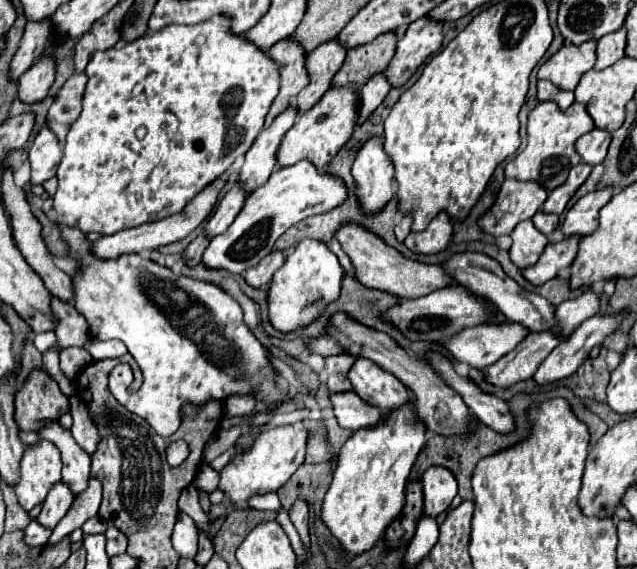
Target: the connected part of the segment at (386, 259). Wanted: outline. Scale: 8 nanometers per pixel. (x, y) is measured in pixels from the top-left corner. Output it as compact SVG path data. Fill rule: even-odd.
M353 224L341 226L337 232L337 240L343 246L343 250L347 252L347 256L351 258L357 280L367 288L383 290L383 292L389 292L399 298L419 298L419 296L429 294L431 290L455 284L453 278L443 270L443 266L431 266L431 264L407 260L395 248L387 246L379 236L375 236L373 232L367 232L361 226L353 226Z

